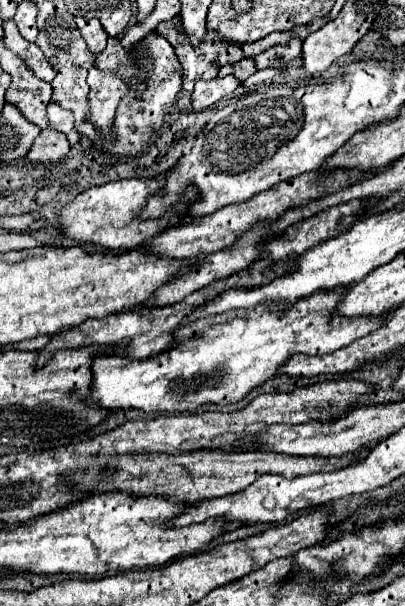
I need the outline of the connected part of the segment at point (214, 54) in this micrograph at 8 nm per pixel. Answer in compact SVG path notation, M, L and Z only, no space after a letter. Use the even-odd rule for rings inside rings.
M174 16L172 20L160 22L160 24L156 26L156 32L158 32L160 36L164 36L164 38L172 44L172 48L174 48L174 52L176 52L180 64L182 64L182 90L190 94L190 92L194 90L194 84L196 84L198 80L212 80L212 78L216 78L216 76L218 76L218 70L220 70L222 66L226 66L226 64L236 64L236 62L242 60L242 56L254 58L256 54L260 54L260 52L264 52L264 50L268 50L268 48L272 48L272 46L276 46L276 44L288 42L292 36L300 36L300 38L304 40L310 32L320 30L320 26L324 26L326 22L328 22L326 18L316 18L316 20L312 20L308 26L294 28L292 32L274 32L274 34L270 34L268 38L262 38L262 40L256 40L256 42L244 44L244 46L242 46L242 44L236 44L236 42L230 42L230 44L228 44L228 40L220 38L216 32L206 32L206 36L202 38L200 46L194 48L192 42L190 42L190 38L184 34L182 18L180 18L180 16Z

